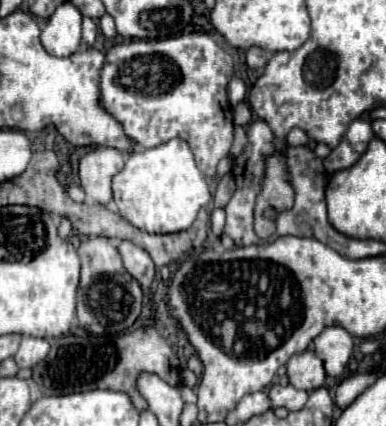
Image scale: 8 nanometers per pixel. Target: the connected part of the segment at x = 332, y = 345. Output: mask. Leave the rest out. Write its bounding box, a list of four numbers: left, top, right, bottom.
[314,326,354,376]

